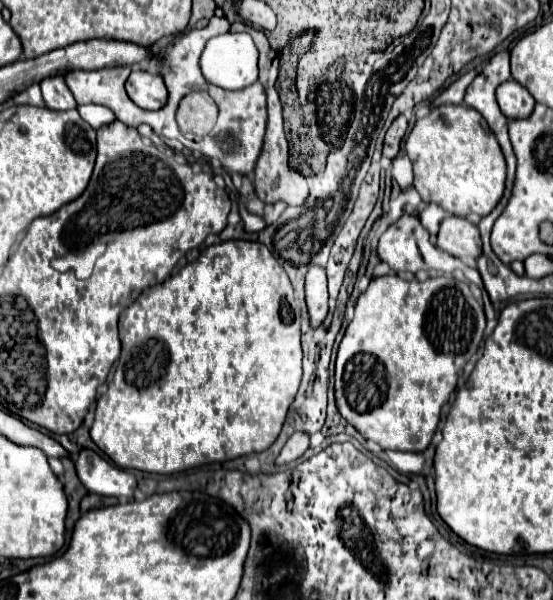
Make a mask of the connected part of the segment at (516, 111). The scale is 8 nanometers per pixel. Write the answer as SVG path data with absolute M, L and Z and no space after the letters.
M507 80L497 88L497 102L509 120L527 118L535 106L535 98L529 94L529 90L525 90L515 80Z

